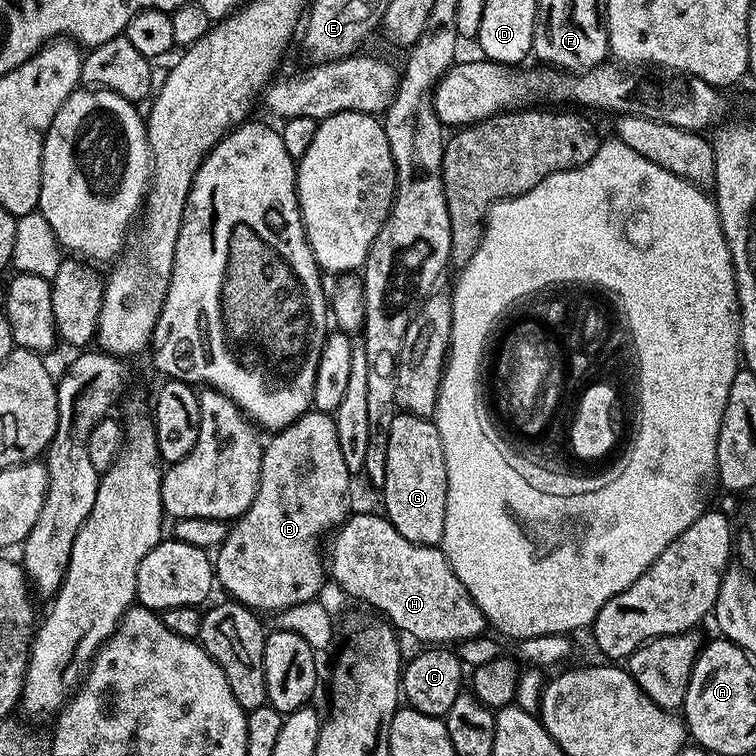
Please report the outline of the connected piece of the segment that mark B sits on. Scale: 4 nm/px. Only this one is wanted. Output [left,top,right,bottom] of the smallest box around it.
[214,410,353,614]

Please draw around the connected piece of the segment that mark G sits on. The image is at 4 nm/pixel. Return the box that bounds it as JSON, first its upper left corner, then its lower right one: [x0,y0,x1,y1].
[383,411,447,548]

